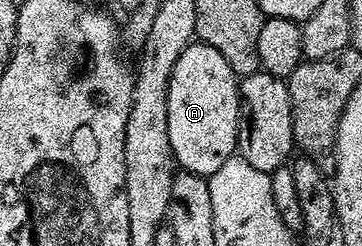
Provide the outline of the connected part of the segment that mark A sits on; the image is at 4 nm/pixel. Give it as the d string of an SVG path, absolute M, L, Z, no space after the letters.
M194 40L180 52L168 84L168 144L172 144L175 163L187 174L209 176L216 173L229 158L235 157L240 131L240 79L228 68L224 56L208 44Z

